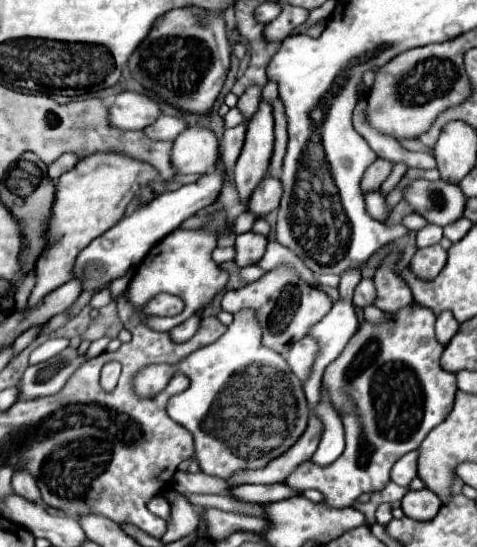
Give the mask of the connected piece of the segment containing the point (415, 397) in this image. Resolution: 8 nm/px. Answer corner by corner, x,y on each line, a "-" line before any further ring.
411,302
403,306
399,312
393,312
391,316
393,318
389,322
379,322
379,324
363,320
355,336
347,342
341,356
335,362
331,362
323,374
321,392
329,394
333,408
341,416
345,428
345,442
347,442
345,452
337,458
337,462
329,466
317,466
313,460
305,460
285,480
285,484
289,488
295,488
297,492
309,488
319,490
323,494
321,504
327,508
351,506
361,494
383,490
389,482
391,466
407,452
417,450
423,438
439,422
443,422
453,408
457,384
455,384
455,374
443,370
439,364
445,346
439,344
433,332
435,314
429,308
423,308
423,304

